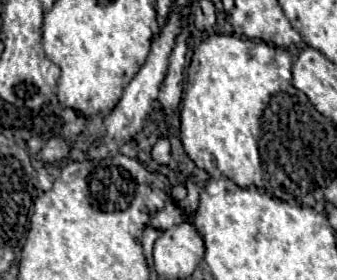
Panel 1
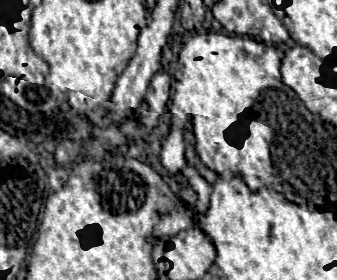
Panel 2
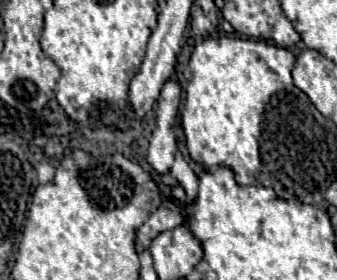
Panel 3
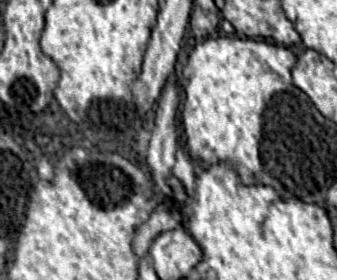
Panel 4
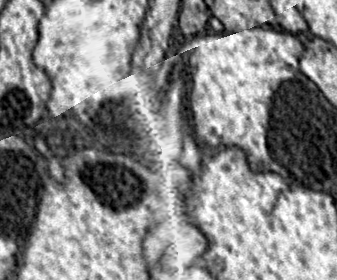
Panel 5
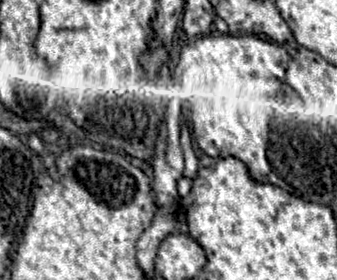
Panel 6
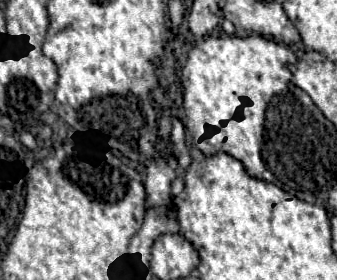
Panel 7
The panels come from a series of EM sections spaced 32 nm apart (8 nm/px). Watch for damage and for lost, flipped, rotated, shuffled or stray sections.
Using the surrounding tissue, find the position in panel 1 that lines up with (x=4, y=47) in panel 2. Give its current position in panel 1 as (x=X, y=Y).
(x=16, y=50)

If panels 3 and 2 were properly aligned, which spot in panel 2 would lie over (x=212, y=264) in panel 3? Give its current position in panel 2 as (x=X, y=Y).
(x=224, y=267)

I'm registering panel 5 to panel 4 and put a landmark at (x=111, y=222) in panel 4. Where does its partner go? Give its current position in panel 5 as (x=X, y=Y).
(x=122, y=224)

